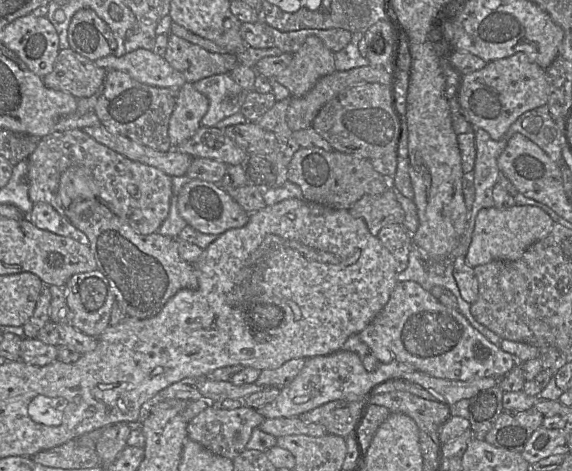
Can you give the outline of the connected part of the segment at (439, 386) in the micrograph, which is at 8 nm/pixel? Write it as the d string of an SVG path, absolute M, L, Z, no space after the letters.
M416 370L404 374L402 379L416 383L432 393L437 393L444 398L445 403L454 405L461 399L471 399L480 391L498 385L501 378L486 377L458 381L437 378Z

